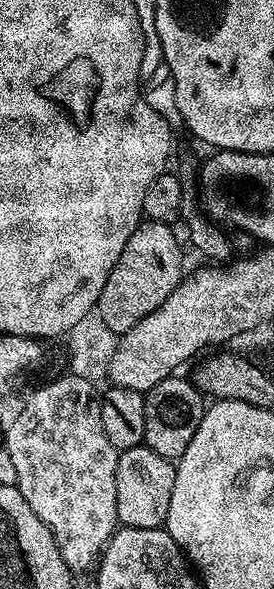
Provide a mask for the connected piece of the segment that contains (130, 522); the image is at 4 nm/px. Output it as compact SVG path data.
M146 446L125 448L119 452L117 462L117 518L124 528L161 528L167 523L169 514L169 498L173 498L173 482L175 481L176 465L161 454Z

